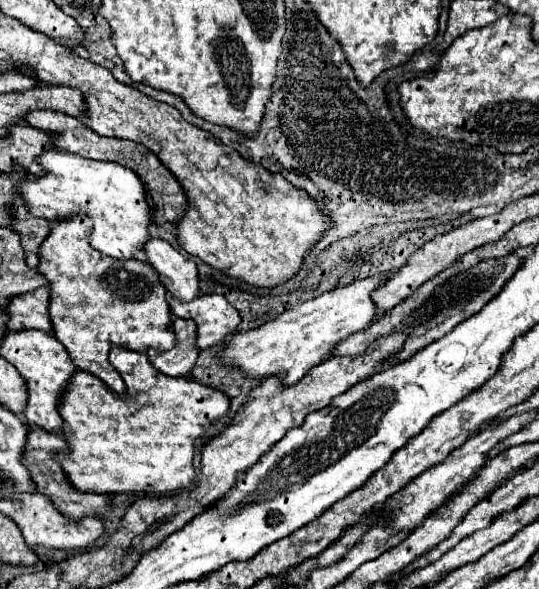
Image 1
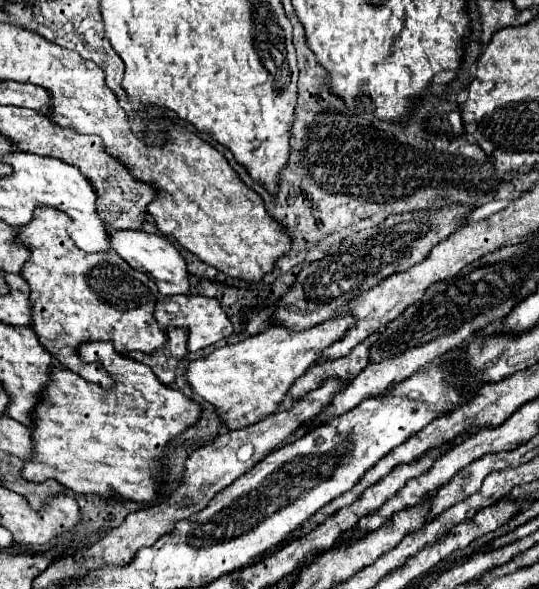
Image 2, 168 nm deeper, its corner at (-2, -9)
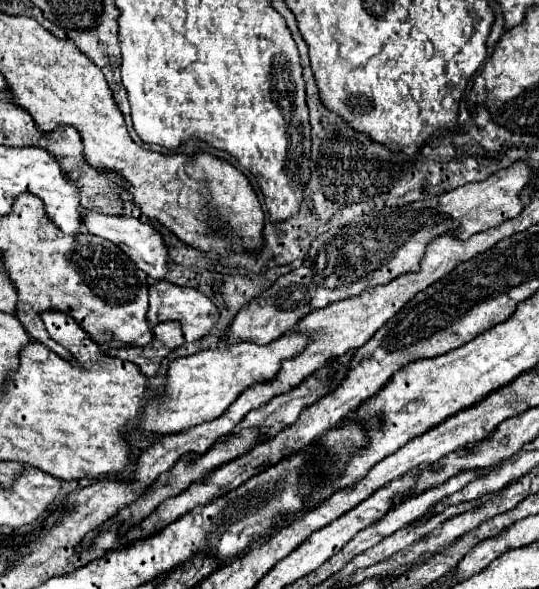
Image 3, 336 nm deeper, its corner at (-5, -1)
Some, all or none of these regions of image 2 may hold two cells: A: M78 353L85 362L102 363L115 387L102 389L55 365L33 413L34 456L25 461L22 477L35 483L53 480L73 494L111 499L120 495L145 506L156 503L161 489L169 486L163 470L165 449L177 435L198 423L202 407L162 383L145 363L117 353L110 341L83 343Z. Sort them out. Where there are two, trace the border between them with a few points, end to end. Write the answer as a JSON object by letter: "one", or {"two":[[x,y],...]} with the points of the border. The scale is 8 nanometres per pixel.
{"A":"one"}

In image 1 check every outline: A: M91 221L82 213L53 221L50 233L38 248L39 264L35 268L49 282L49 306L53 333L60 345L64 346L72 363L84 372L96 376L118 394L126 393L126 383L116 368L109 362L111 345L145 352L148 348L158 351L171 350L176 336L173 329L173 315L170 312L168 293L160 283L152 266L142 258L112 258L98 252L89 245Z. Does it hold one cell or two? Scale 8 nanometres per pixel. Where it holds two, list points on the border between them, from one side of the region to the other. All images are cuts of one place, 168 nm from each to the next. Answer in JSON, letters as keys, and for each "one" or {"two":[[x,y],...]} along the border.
{"A":"one"}

